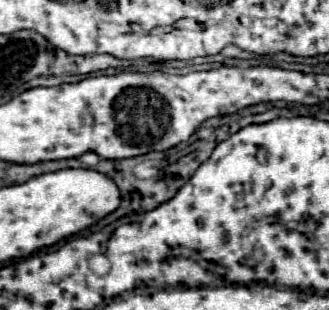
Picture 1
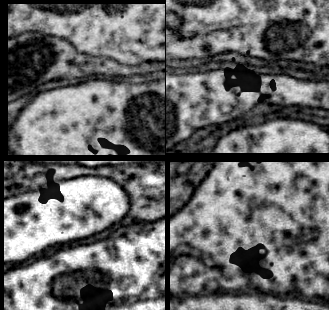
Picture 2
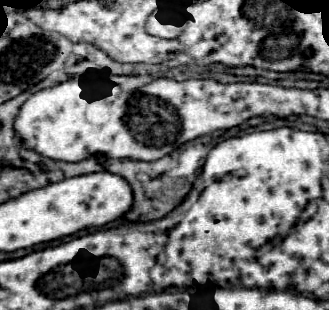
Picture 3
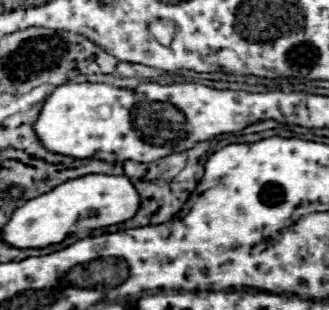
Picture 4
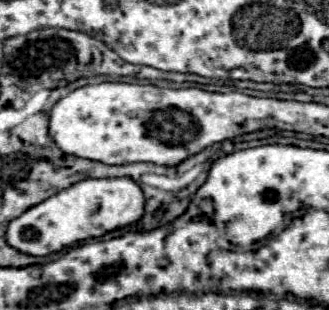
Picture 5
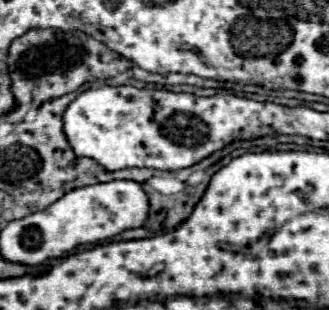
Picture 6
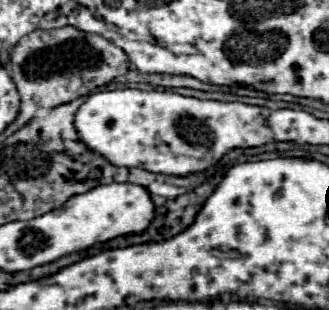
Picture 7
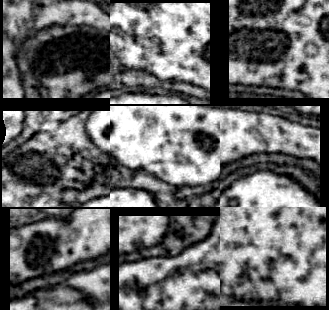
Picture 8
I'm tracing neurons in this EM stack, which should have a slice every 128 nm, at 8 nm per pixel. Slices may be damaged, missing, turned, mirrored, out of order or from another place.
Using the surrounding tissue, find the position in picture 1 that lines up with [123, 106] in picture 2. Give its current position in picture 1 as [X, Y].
[115, 102]

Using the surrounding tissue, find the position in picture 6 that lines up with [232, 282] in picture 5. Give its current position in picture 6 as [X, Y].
[232, 282]

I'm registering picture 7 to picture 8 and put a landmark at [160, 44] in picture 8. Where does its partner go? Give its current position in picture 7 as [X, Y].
[169, 42]

